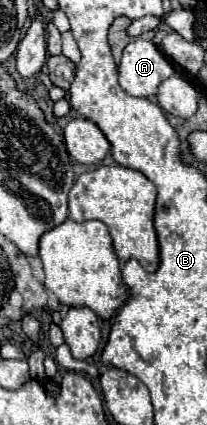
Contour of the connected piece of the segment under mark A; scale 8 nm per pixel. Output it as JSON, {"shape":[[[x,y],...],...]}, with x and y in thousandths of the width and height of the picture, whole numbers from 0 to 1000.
{"shape":[[[647,89],[589,118],[570,169],[599,216],[667,231],[734,231],[763,216],[763,198],[841,174],[841,155],[734,94]]]}

